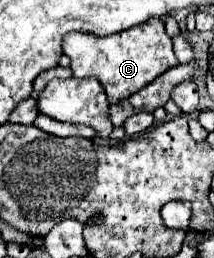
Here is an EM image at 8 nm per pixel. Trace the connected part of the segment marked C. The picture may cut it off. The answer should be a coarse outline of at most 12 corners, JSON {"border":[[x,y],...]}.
{"border":[[161,19],[107,37],[67,33],[73,77],[111,105],[177,65]]}

